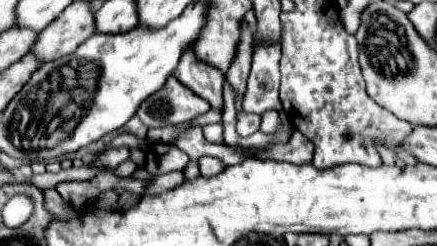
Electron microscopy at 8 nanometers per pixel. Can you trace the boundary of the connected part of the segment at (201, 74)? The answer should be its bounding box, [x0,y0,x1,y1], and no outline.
[173,47,225,111]

